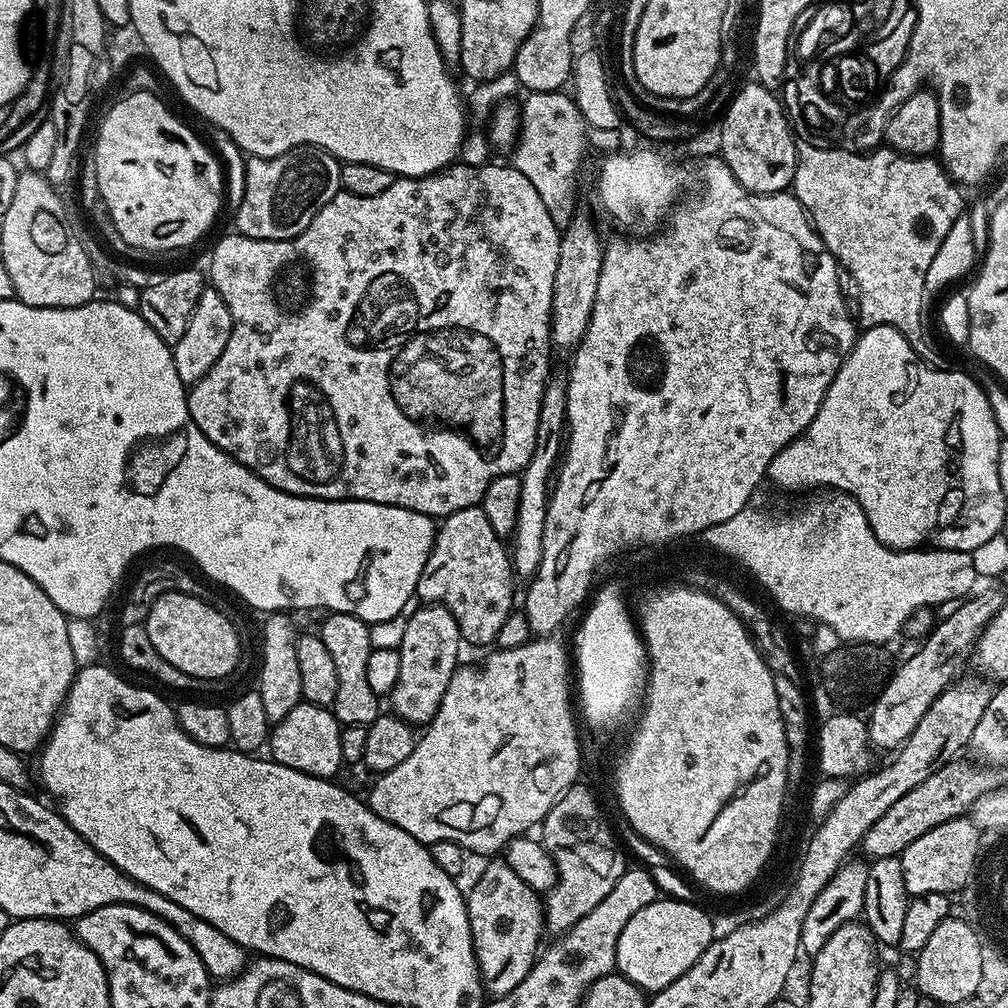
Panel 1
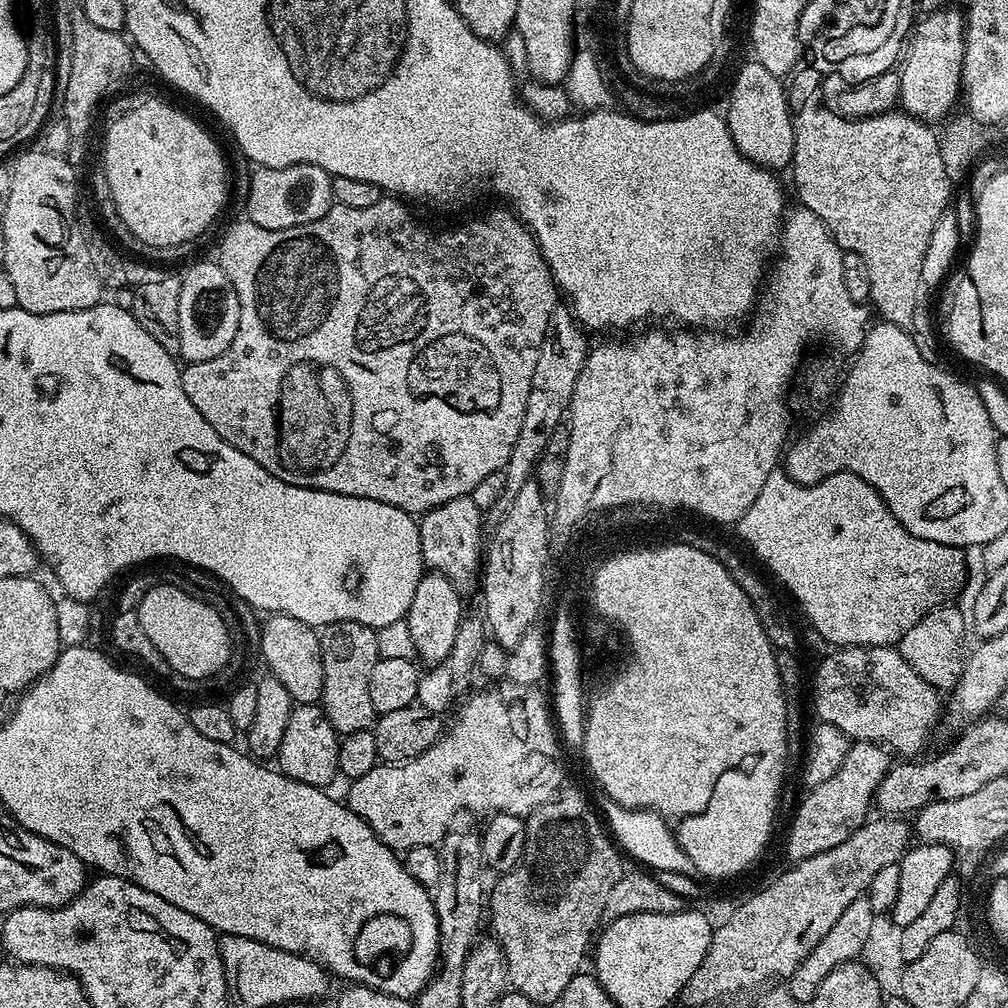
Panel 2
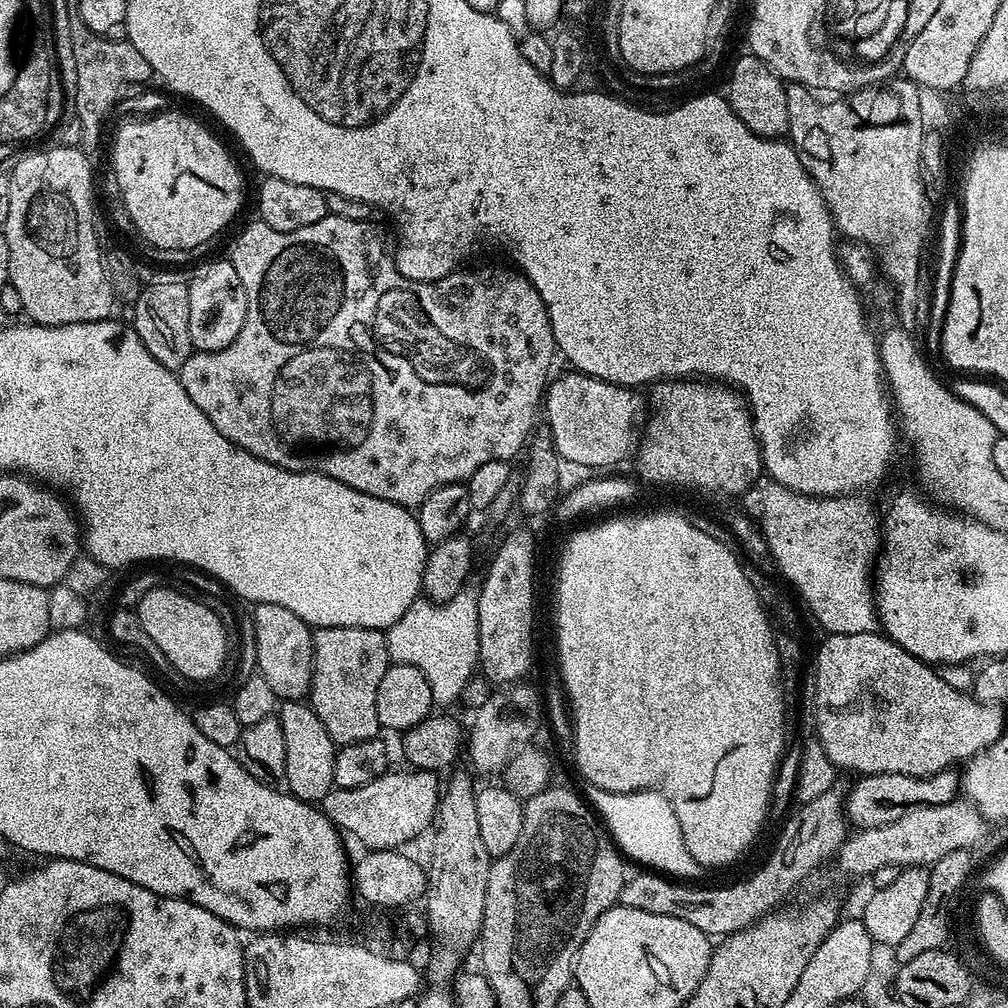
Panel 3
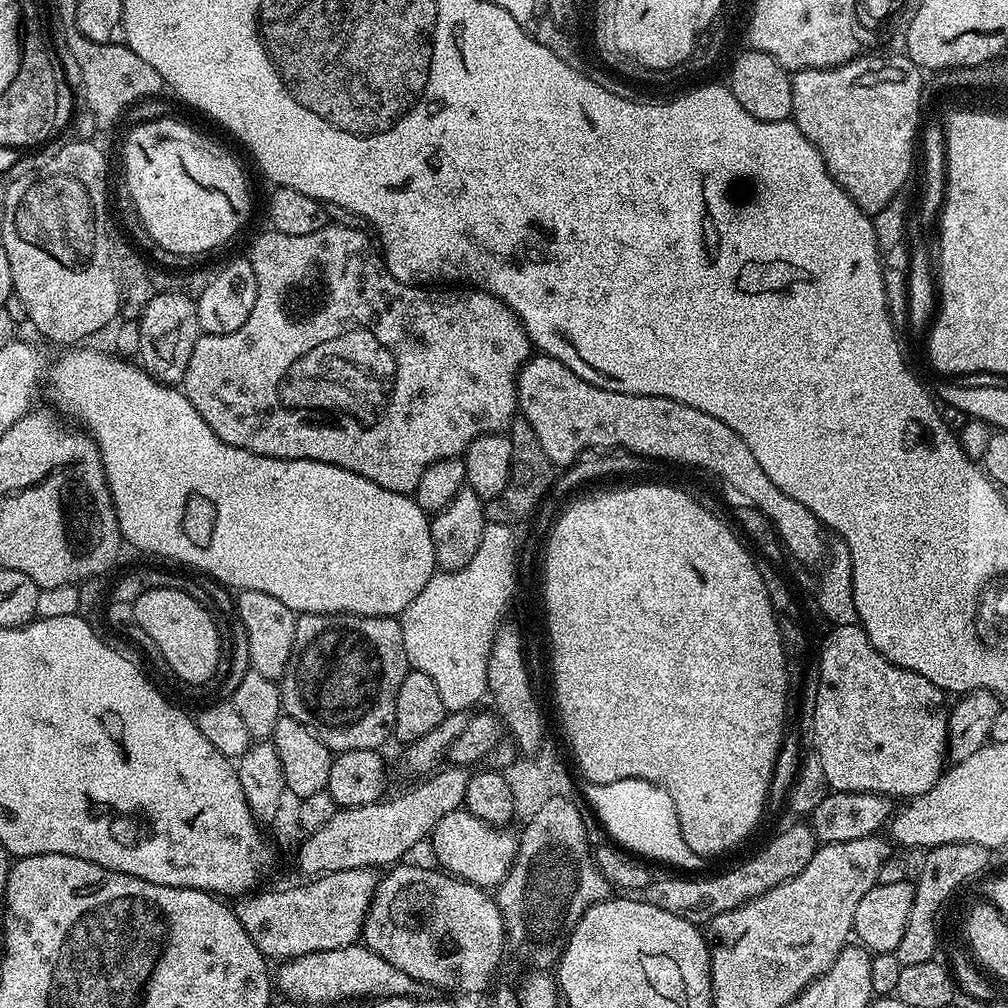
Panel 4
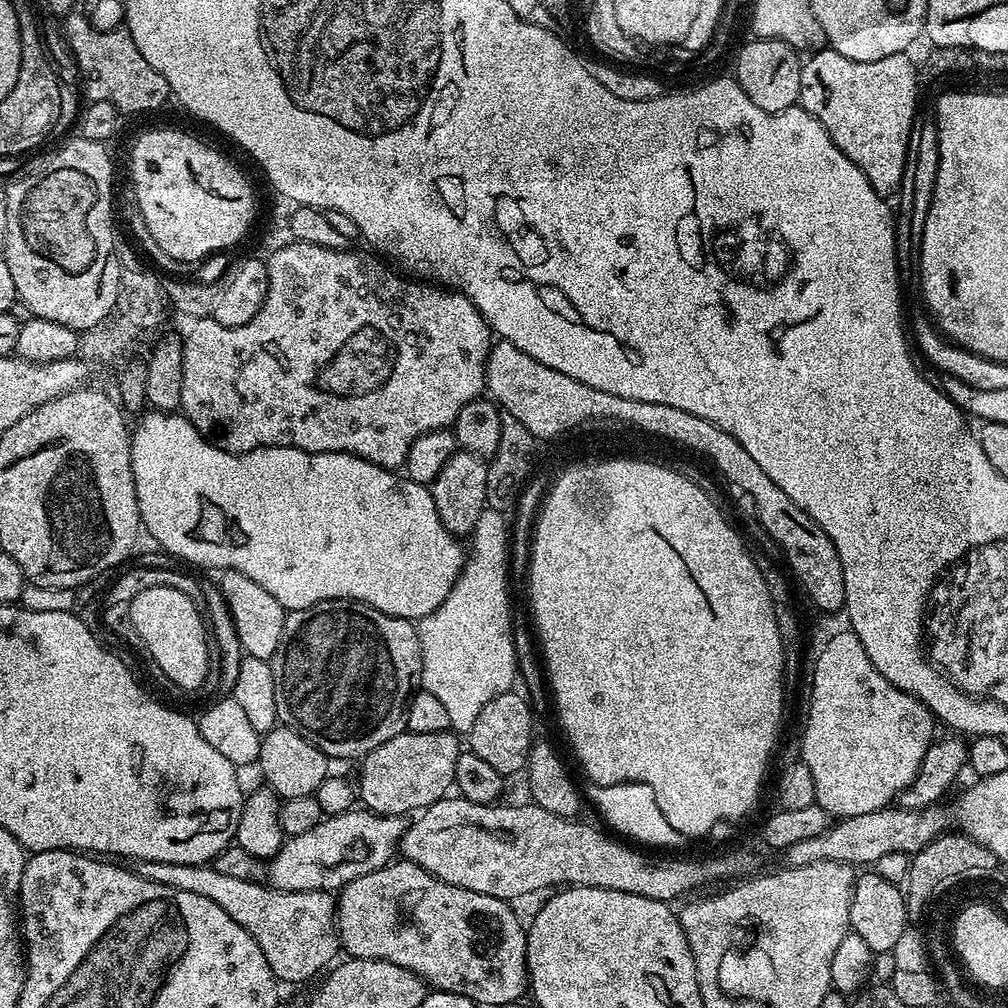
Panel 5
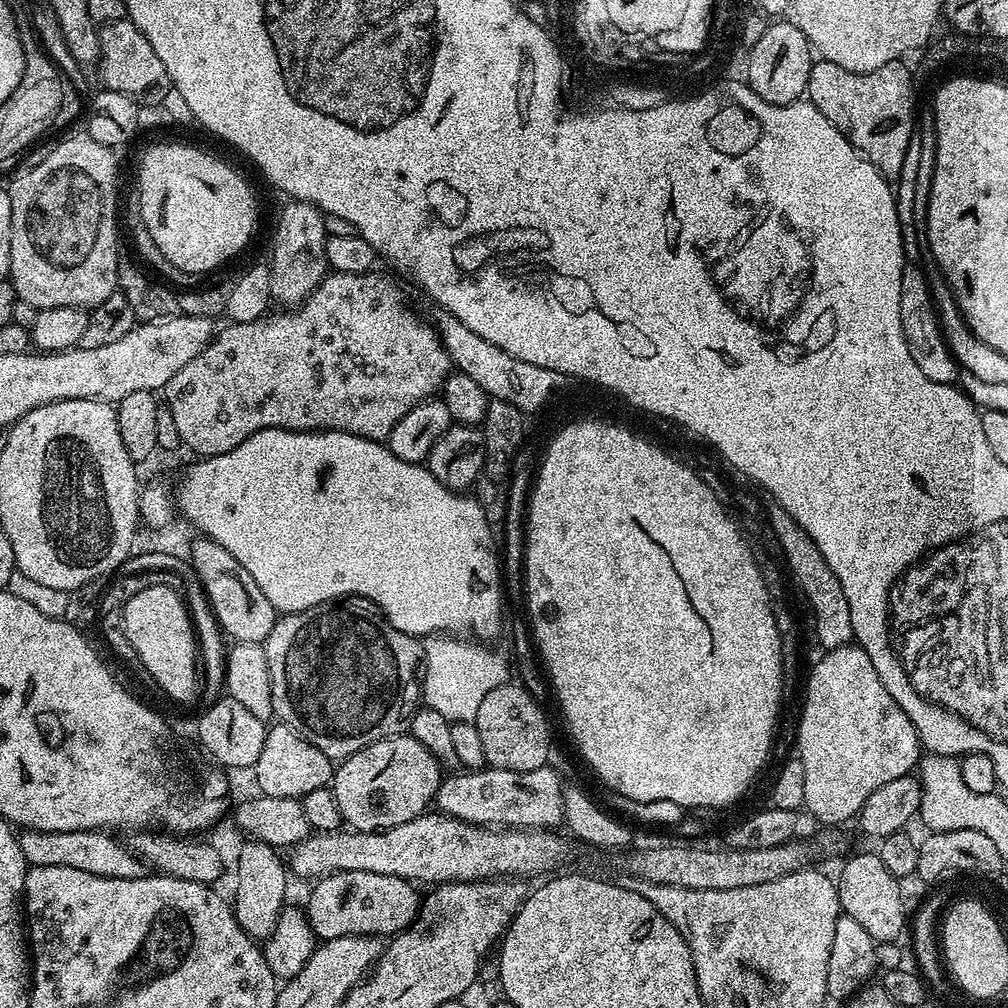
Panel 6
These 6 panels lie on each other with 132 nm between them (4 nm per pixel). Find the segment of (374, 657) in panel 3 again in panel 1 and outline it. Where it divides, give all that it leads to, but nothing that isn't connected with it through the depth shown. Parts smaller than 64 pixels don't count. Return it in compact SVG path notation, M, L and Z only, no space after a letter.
M333 612L325 617L318 628L318 634L326 650L330 650L330 659L334 661L338 673L338 694L330 705L332 712L341 725L370 725L382 714L381 697L376 696L374 690L370 690L370 682L366 679L366 662L370 662L370 654L373 650L370 642L370 627L354 614Z

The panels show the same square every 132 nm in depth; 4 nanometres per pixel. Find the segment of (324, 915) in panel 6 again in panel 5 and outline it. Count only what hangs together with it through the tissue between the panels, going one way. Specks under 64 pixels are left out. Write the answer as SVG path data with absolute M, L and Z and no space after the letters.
M400 858L395 862L386 865L385 868L374 870L365 876L354 878L339 889L336 902L336 930L340 933L340 947L354 960L385 960L394 962L394 966L402 966L410 970L414 975L421 976L425 985L431 986L438 991L453 992L464 995L472 999L477 1006L484 1004L512 1004L515 1000L520 1000L529 991L528 982L528 933L525 925L520 925L520 920L516 917L516 912L511 903L507 900L499 900L490 894L482 894L474 890L462 890L462 886L450 886L450 882L442 882L434 878L422 866L412 864L408 860Z

